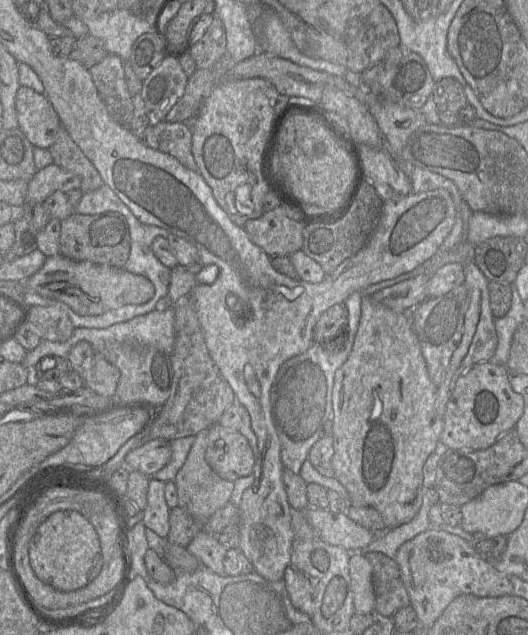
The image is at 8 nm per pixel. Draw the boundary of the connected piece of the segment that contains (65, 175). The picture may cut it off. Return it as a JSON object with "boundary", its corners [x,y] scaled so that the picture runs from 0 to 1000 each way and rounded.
{"boundary":[[[104,257],[72,268],[53,287],[47,320],[83,320],[104,301],[129,304],[134,299],[152,298],[153,280],[131,271]]]}

